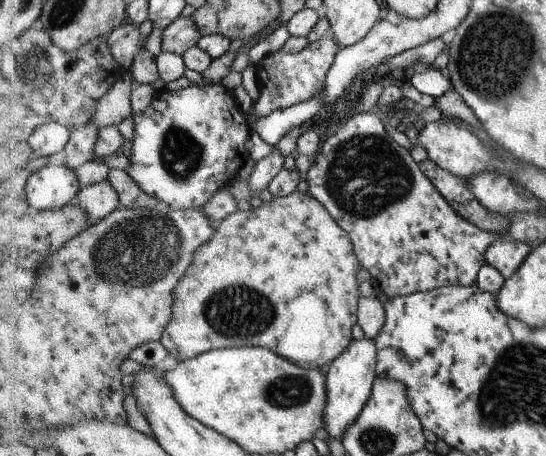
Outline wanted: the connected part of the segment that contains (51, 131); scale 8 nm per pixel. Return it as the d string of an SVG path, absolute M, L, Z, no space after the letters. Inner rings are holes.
M51 122L36 129L28 143L35 153L36 164L43 158L58 154L66 149L70 142L73 130L61 122Z

